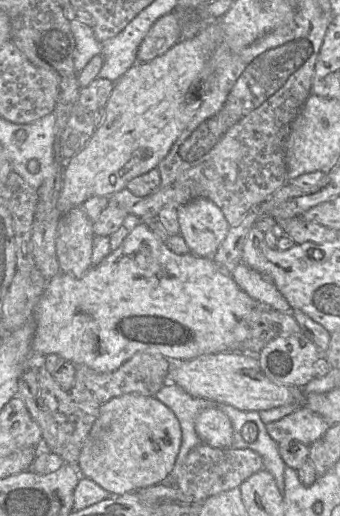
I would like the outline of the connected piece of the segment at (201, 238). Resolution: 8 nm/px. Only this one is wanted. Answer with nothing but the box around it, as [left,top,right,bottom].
[176,198,231,257]

